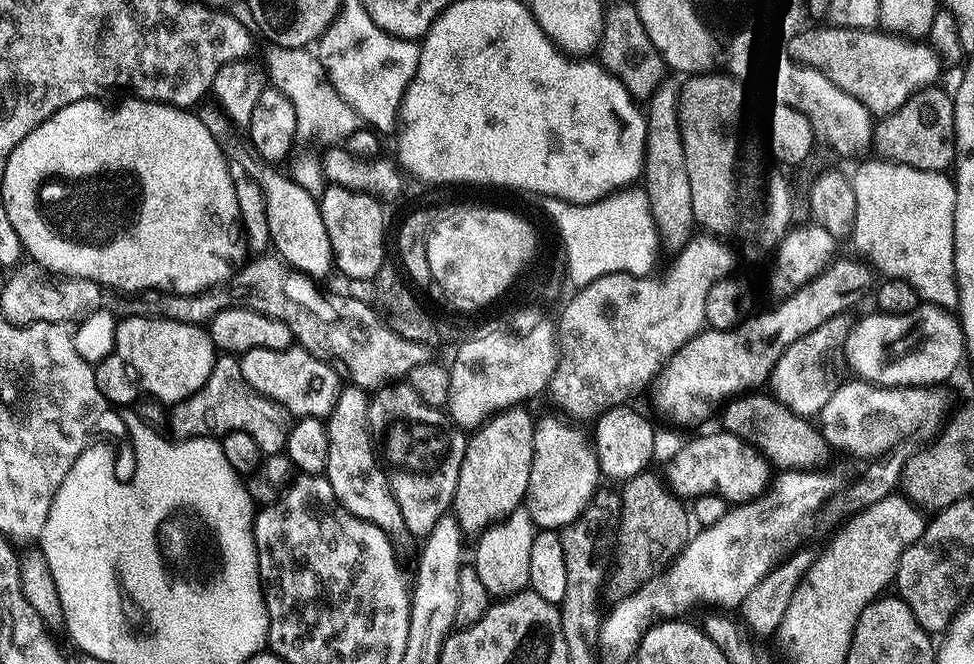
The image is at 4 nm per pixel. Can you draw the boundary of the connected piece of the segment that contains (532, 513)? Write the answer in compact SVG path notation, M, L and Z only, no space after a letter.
M554 416L537 419L532 433L532 465L526 495L526 511L533 524L540 530L562 530L567 524L580 519L585 509L591 505L588 503L592 500L592 491L595 490L596 483L602 480L600 463L596 460L596 453L589 437L587 440L583 430L580 429L583 427L567 422L565 419L559 419Z

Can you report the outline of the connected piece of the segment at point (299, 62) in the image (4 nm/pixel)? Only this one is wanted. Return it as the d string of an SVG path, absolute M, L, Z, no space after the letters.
M269 43L265 49L262 62L269 85L279 90L294 106L296 135L299 139L316 138L325 144L338 144L356 132L360 126L359 116L346 102L342 102L341 96L328 80L319 57L311 49Z

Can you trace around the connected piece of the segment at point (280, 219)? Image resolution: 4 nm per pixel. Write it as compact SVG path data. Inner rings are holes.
M260 158L256 164L252 164L252 168L247 168L244 172L262 192L266 228L275 246L273 249L296 271L304 272L315 280L322 280L328 272L331 273L334 261L319 203L281 169L278 171L275 168L277 167L271 161Z

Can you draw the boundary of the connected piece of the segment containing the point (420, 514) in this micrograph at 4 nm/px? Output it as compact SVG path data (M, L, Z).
M392 382L375 389L368 405L368 418L375 435L384 439L382 464L386 469L388 485L394 494L394 502L398 502L398 510L402 510L405 533L409 537L428 536L437 522L449 515L452 507L454 490L458 486L458 470L462 470L462 458L468 445L465 433L457 428L441 409L432 408L422 402L422 398L414 394L407 382Z

